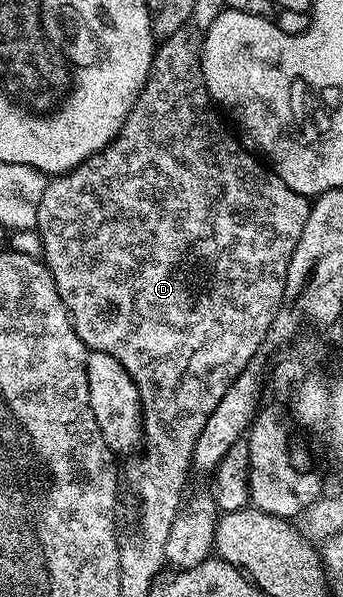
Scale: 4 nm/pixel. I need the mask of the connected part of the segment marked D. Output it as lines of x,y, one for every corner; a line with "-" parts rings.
192,22
183,24
181,28
174,30
174,34
159,41
156,54
152,57
148,81
144,83
144,89
140,91
140,97
134,102
120,133
102,151
96,152
89,160
82,161
77,168
53,175
49,179
42,194
42,202
38,202
35,226
35,231
40,232
40,244
44,247
42,259
54,278
54,286
70,314
78,338
82,338
88,349
110,354
112,358
122,362
140,395
144,438
138,454
129,459
133,460
129,462
128,469
123,469
122,476
127,487
129,484
140,499
140,534
128,536
132,541
132,548
128,548
128,564
136,568
136,564
144,560
144,564
148,564
148,568
144,568
148,576
153,576
152,564
156,564
156,540
164,536
164,528
170,528
185,499
184,486
188,482
188,472
193,471
195,443
202,434
202,426
206,426
206,418
214,414
214,406
222,402
222,394
230,390
238,374
242,374
242,370
246,370
246,366
261,351
260,347
265,347
276,311
284,302
286,270
290,266
294,246
298,246
298,238
302,238
302,229
306,227
310,207
309,197
290,190
290,186
286,186
286,182
282,182
282,178
278,178
276,171
259,155
253,154
235,135
232,137
228,133
229,125
213,104
212,95
206,90
206,82
202,78
200,47
204,44
204,34
194,25

